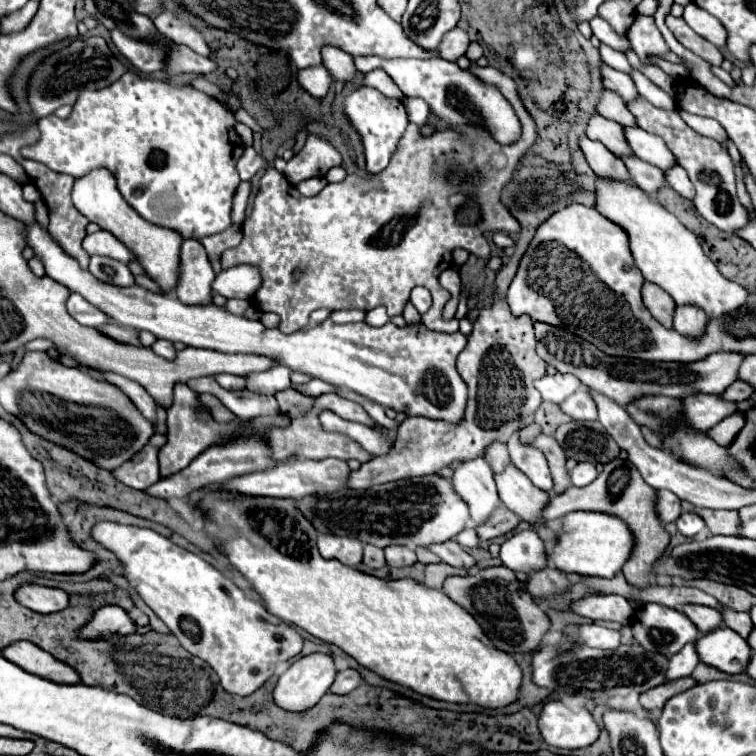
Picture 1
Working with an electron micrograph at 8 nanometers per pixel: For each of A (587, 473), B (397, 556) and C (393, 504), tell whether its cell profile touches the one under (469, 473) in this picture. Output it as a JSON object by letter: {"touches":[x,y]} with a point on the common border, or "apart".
{"A":"apart","B":"apart","C":{"touches":[461,498]}}

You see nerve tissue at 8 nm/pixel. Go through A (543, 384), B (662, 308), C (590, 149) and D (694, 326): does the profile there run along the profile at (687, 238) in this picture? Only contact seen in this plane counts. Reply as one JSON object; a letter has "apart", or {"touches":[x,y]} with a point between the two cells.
{"A":"apart","B":{"touches":[664,290]},"C":{"touches":[617,180]},"D":{"touches":[696,306]}}

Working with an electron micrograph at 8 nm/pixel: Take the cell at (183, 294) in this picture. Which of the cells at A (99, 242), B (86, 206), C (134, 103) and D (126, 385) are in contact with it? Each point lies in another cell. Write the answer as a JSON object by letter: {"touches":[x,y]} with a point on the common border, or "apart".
{"A":"apart","B":{"touches":[179,266]},"C":{"touches":[191,238]},"D":"apart"}

